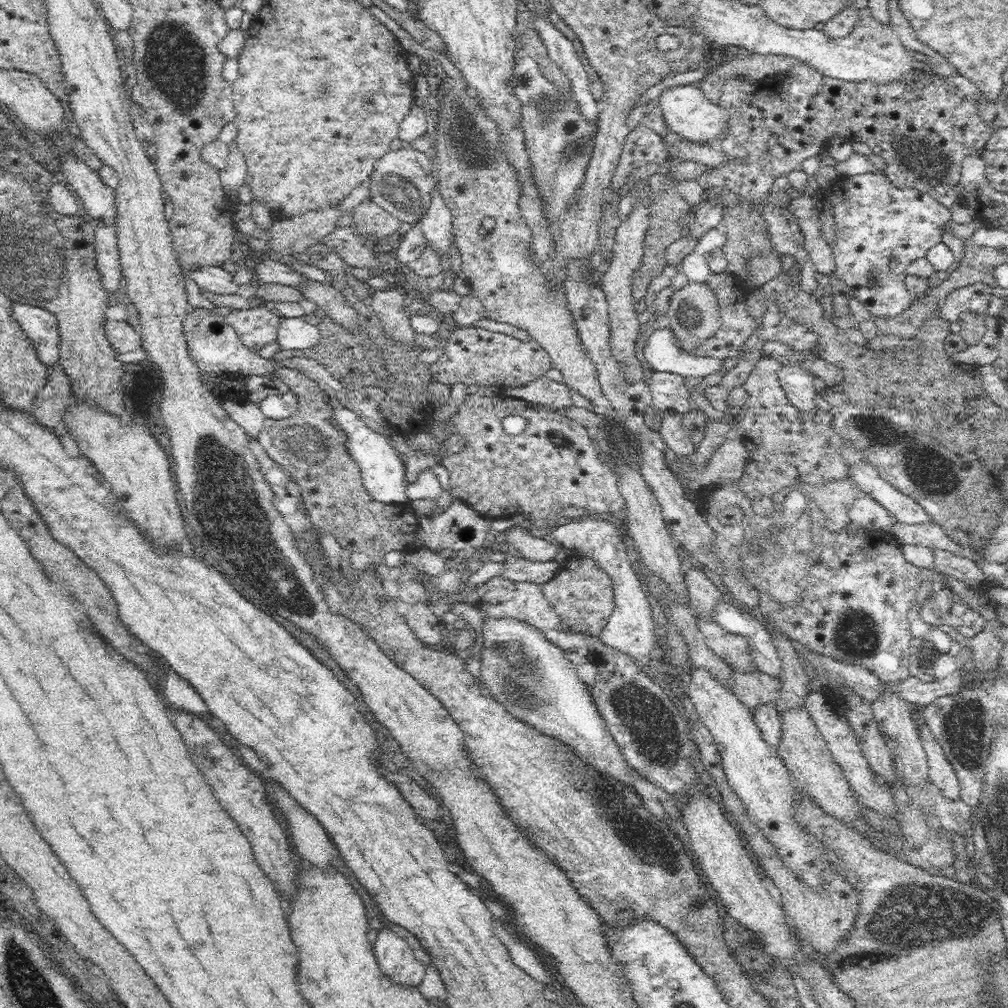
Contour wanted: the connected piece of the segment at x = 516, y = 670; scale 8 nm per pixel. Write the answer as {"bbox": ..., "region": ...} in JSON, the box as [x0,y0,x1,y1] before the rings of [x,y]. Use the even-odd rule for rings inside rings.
{"bbox":[479,617,638,787],"region":[[[512,617],[489,618],[483,621],[483,638],[484,649],[479,678],[486,684],[490,690],[489,694],[498,703],[522,722],[537,728],[545,736],[554,737],[568,745],[572,751],[576,752],[576,755],[598,772],[633,787],[638,774],[630,775],[636,771],[627,764],[618,744],[610,735],[608,725],[598,712],[588,687],[578,676],[576,665],[566,658],[564,651],[558,645],[550,642],[546,635],[535,626]]]}

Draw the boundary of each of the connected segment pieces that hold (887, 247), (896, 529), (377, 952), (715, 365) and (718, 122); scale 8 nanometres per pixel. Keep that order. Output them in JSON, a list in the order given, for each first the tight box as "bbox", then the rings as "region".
[{"bbox":[818,173,951,319],"region":[[[864,173],[835,181],[829,193],[818,192],[819,200],[828,195],[832,201],[833,218],[836,223],[835,243],[832,252],[835,257],[836,275],[852,289],[873,316],[880,319],[892,318],[903,313],[917,297],[906,287],[906,268],[916,259],[923,258],[928,251],[941,241],[942,228],[950,222],[951,211],[935,198],[918,189],[897,187],[886,175]]]},{"bbox":[889,521,972,559],"region":[[[932,521],[911,525],[894,522],[889,531],[901,546],[906,544],[923,545],[933,549],[944,548],[946,551],[972,559],[972,554],[968,554],[962,546],[956,545],[944,532],[944,529]]]},{"bbox":[374,928,427,986],"region":[[[384,928],[374,943],[374,956],[380,970],[394,984],[419,986],[427,969],[427,960],[419,951],[394,931]]]},{"bbox":[643,322,723,378],"region":[[[663,322],[648,338],[643,353],[654,371],[673,372],[686,377],[704,378],[722,368],[723,360],[686,353],[678,347],[675,335]]]},{"bbox":[657,83,728,143],"region":[[[700,83],[666,88],[657,102],[662,112],[662,118],[668,125],[670,135],[695,143],[709,141],[717,143],[717,136],[724,134],[724,128],[728,127],[728,110],[706,98],[702,89],[700,89]]]}]

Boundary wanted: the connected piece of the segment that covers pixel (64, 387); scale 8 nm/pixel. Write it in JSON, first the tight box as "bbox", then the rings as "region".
{"bbox":[31,362,74,436],"region":[[[58,362],[51,365],[48,372],[46,384],[39,390],[31,412],[36,422],[62,436],[69,432],[64,428],[67,424],[64,424],[63,414],[74,401],[73,391],[66,371],[60,368]]]}

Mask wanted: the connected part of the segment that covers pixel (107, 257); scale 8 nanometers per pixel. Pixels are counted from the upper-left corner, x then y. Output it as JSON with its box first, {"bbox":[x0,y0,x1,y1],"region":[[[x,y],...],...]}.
{"bbox":[90,220,123,294],"region":[[[90,220],[95,234],[97,270],[101,275],[104,291],[114,294],[121,289],[120,278],[123,277],[115,225]]]}

